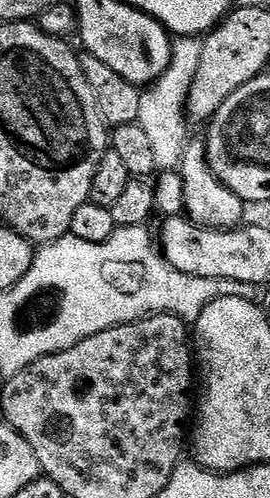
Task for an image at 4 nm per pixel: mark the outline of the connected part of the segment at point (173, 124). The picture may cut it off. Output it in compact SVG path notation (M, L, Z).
M182 36L173 43L174 52L170 57L170 66L155 82L142 90L140 96L140 116L137 124L144 128L152 147L152 156L156 160L155 171L174 172L182 165L182 157L186 151L188 133L188 115L186 101L192 88L192 80L196 80L196 68L200 68L203 39L198 36Z

